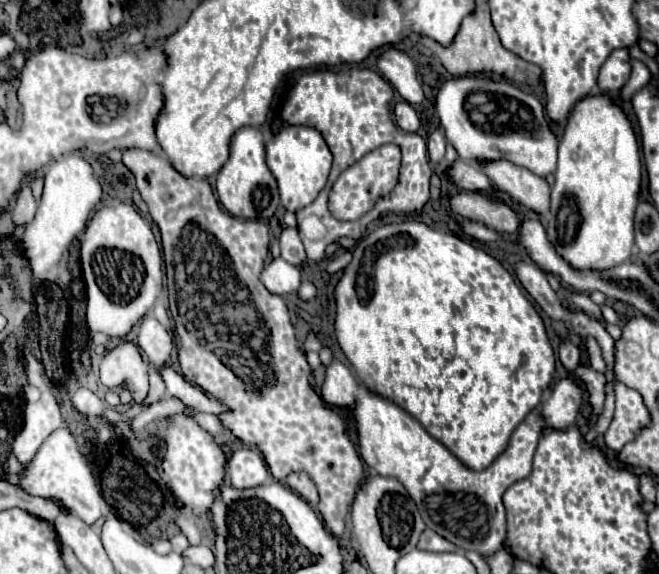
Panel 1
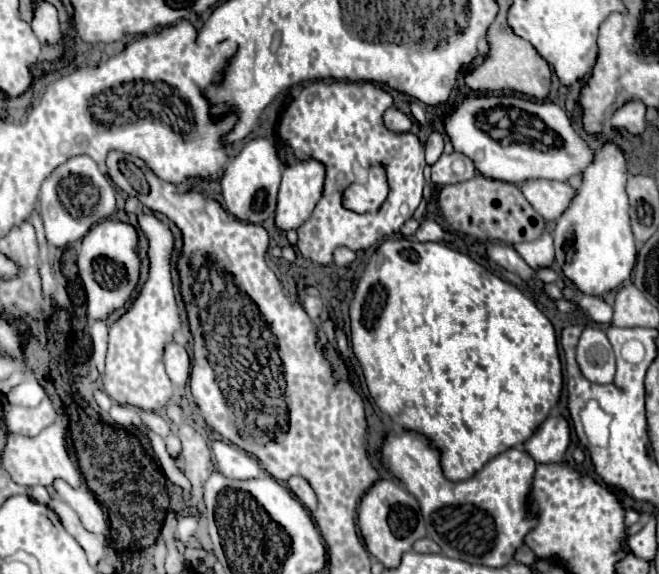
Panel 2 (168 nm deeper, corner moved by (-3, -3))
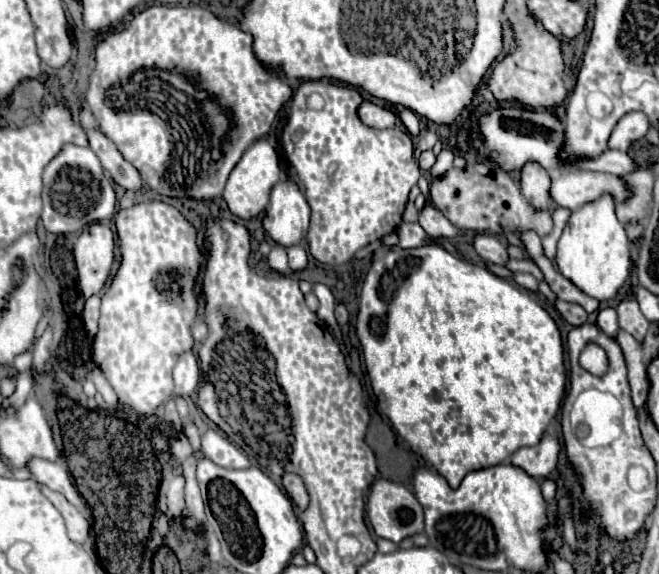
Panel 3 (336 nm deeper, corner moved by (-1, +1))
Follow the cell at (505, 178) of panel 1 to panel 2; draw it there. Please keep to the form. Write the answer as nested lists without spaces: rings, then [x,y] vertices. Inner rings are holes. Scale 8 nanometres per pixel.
[[[527,180],[519,188],[525,194],[525,198],[531,202],[531,206],[547,222],[557,220],[567,210],[567,204],[571,204],[575,196],[573,186],[555,180]]]

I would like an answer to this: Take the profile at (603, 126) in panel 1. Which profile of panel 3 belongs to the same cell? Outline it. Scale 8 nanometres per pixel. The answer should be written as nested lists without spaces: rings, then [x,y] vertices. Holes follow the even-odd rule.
[[[603,194],[601,198],[583,204],[579,210],[571,212],[569,222],[563,228],[563,234],[557,244],[557,268],[571,280],[581,292],[603,302],[613,298],[619,288],[629,280],[631,256],[629,256],[629,238],[625,226],[617,220],[615,198]]]

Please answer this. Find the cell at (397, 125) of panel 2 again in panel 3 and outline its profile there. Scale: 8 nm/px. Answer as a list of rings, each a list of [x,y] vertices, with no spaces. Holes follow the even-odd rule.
[[[365,100],[365,104],[361,104],[359,116],[361,116],[361,122],[371,126],[371,128],[393,128],[393,126],[397,126],[397,116],[391,108],[373,104],[369,100]]]

